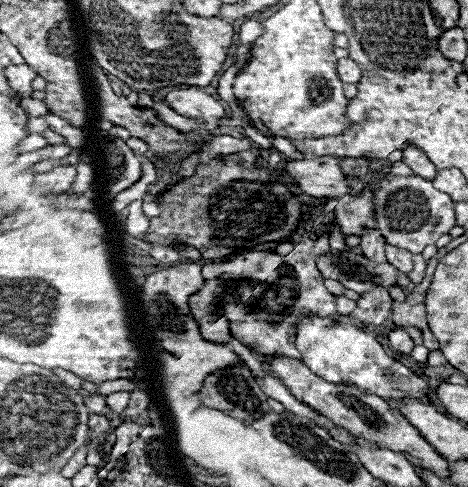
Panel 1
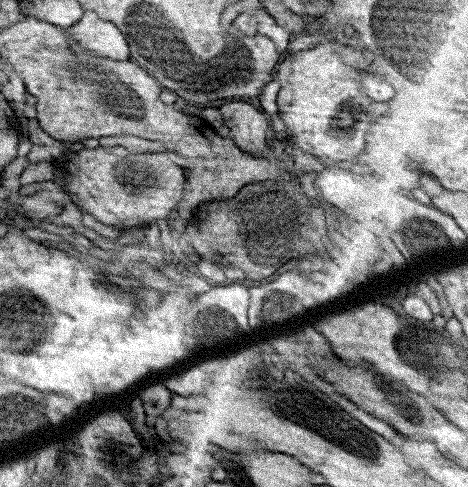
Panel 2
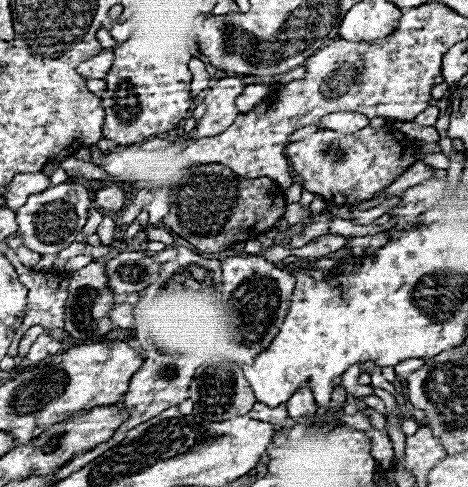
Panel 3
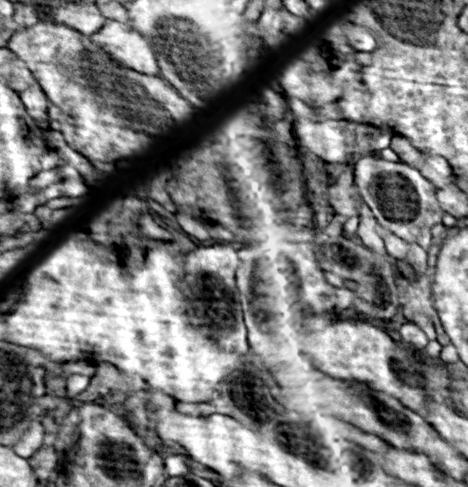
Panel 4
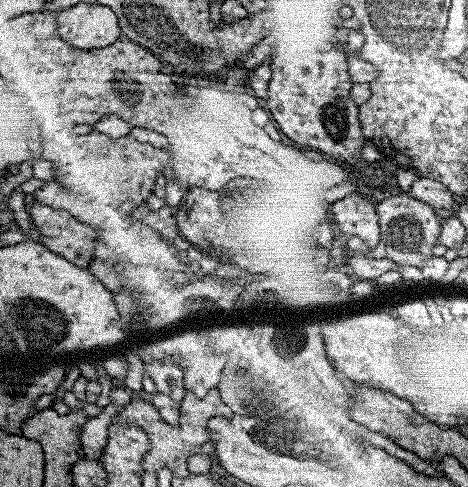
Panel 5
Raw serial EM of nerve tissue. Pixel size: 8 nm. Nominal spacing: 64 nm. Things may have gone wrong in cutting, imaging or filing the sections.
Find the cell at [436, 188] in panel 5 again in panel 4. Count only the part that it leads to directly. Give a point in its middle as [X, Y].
[435, 168]

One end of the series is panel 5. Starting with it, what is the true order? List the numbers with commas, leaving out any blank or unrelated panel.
5, 3, 2, 4, 1

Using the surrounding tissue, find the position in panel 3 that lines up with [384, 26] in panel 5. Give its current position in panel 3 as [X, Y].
[77, 25]

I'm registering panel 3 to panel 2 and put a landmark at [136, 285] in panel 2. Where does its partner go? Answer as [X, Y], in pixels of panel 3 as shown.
[333, 256]

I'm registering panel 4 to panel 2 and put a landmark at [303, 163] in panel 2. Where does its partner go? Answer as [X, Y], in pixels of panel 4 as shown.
[277, 108]

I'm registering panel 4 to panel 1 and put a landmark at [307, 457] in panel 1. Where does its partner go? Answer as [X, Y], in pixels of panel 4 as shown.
[327, 468]

